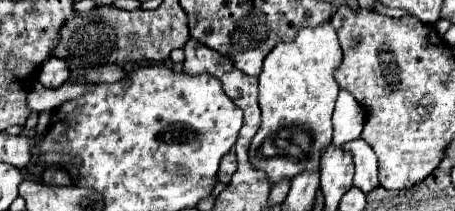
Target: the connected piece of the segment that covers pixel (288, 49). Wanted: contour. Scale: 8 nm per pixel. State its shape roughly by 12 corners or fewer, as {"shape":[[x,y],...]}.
{"shape":[[330,22],[276,44],[250,162],[270,184],[320,168],[340,44]]}

